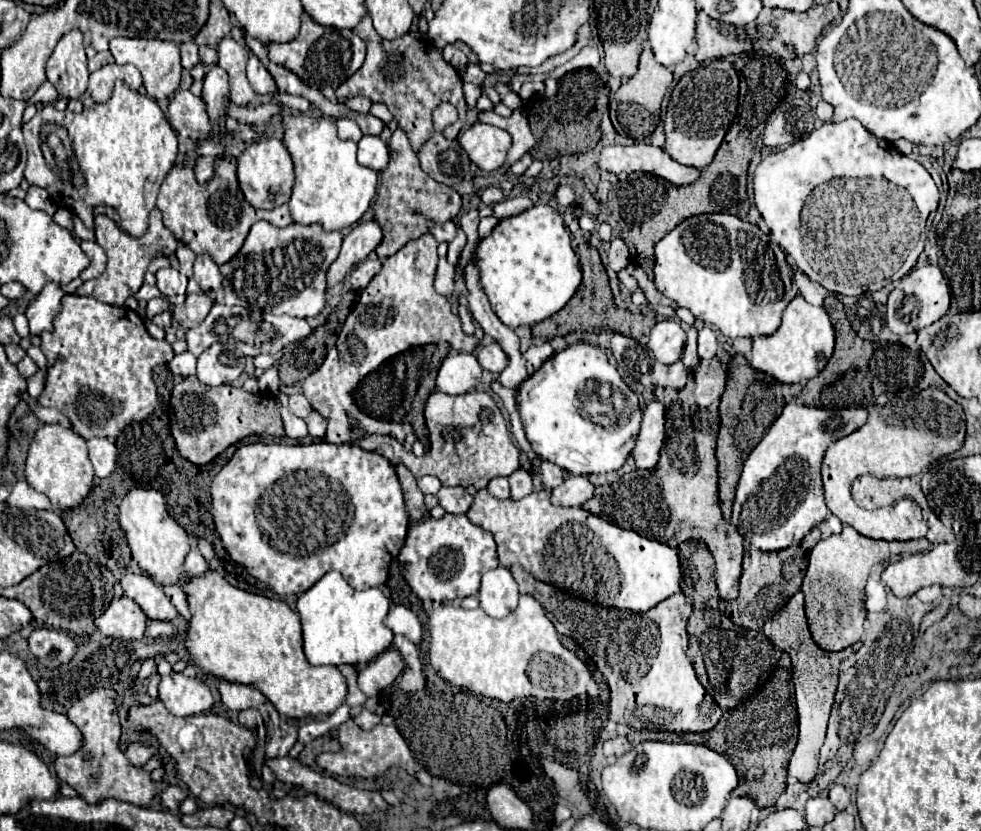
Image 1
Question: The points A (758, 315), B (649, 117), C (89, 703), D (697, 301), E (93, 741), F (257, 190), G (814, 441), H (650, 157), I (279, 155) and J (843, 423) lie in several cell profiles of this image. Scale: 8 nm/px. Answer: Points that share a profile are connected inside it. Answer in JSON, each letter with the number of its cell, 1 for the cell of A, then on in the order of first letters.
{"A":1,"B":2,"C":3,"D":1,"E":3,"F":4,"G":5,"H":6,"I":4,"J":5}

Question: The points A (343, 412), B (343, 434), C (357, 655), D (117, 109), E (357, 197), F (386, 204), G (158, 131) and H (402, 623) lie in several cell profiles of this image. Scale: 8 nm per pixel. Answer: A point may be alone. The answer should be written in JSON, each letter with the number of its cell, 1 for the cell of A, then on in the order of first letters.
{"A":1,"B":1,"C":2,"D":3,"E":4,"F":5,"G":3,"H":6}

